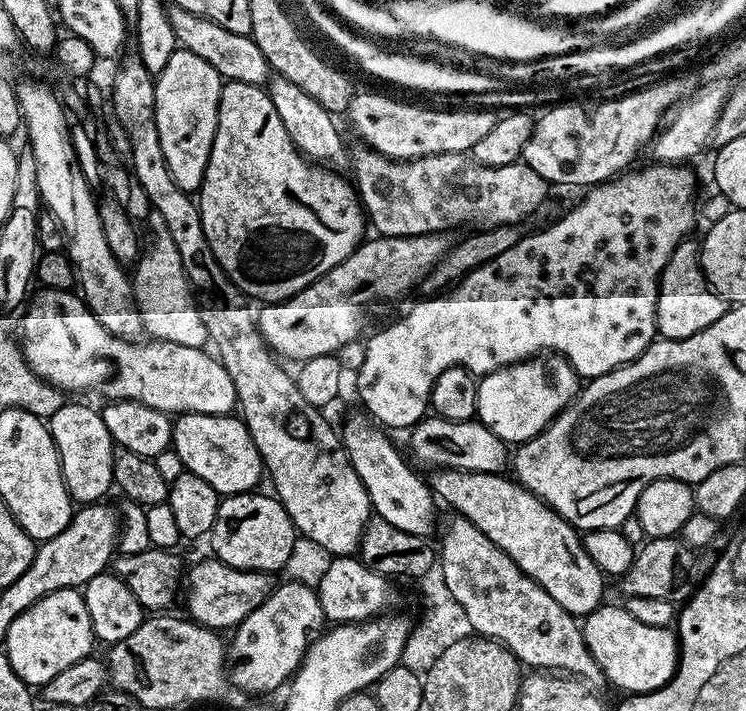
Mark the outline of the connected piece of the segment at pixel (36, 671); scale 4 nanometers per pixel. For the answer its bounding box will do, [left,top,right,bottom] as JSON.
[2,588,94,686]

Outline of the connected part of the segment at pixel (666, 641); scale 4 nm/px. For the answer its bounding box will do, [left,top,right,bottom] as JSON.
[582,603,678,694]

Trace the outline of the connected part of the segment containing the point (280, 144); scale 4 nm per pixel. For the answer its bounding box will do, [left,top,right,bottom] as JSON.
[198,81,366,302]

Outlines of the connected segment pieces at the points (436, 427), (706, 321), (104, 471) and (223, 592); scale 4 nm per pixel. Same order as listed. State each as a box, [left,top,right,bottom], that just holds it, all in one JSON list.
[[410,414,510,474],[656,238,729,340],[47,402,114,505],[186,558,274,630]]

